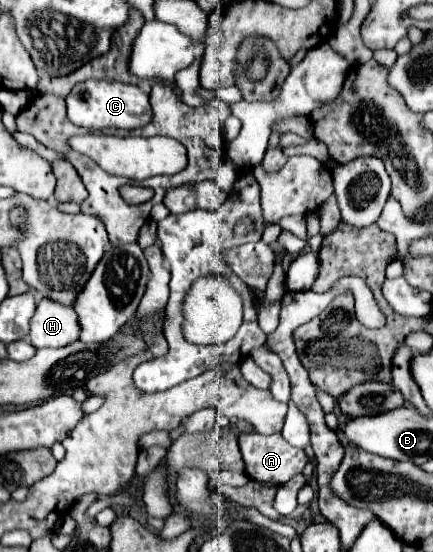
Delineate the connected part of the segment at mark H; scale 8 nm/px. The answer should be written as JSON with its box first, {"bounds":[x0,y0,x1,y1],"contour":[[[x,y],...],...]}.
{"bounds":[30,297,78,349],"contour":[[[46,297],[40,299],[30,321],[30,343],[36,349],[64,347],[76,341],[78,335],[78,317],[70,305],[60,305],[56,301],[48,301]]]}

